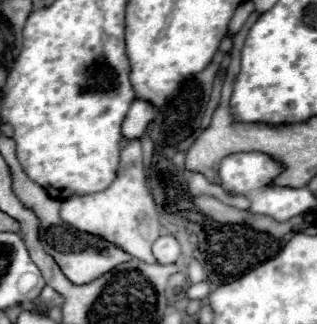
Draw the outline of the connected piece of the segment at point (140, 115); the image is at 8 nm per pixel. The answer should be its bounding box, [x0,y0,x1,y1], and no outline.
[122,100,154,140]

